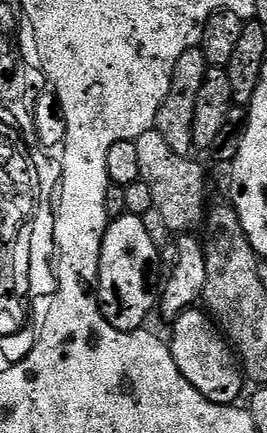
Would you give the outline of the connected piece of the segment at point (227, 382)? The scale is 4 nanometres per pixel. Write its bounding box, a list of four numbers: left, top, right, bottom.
[170,309,246,405]

